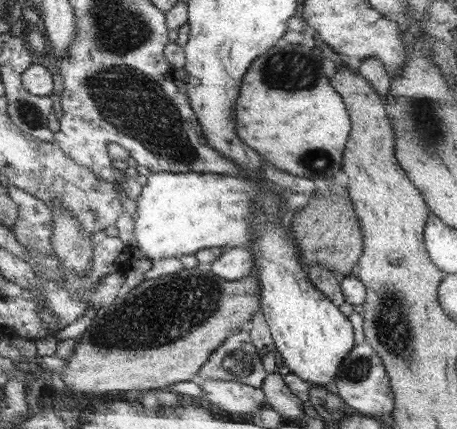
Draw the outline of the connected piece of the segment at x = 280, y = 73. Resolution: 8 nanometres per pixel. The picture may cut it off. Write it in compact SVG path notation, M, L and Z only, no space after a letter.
M279 42L254 60L243 79L243 96L239 96L239 138L279 170L314 180L319 192L341 193L348 190L350 179L344 171L343 159L353 124L344 96L335 92L331 78L321 68L320 52L303 45Z

